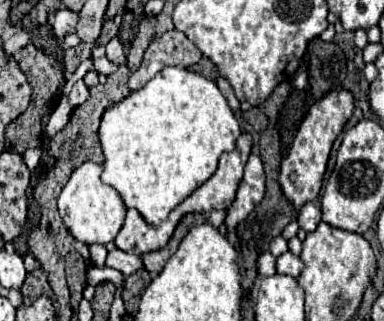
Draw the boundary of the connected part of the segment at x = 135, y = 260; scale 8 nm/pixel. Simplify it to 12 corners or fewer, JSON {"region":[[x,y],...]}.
{"region":[[114,248],[106,266],[124,276],[142,268],[138,256]]}

